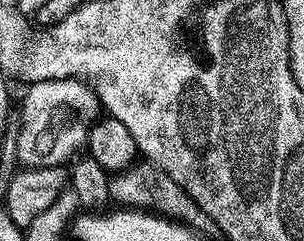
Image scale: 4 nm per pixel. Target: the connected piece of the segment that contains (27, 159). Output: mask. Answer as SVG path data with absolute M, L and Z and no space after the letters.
M49 78L33 83L27 90L30 91L22 98L22 119L18 122L18 158L22 161L21 165L29 168L69 163L79 153L77 150L86 146L90 129L99 117L97 97L89 85L78 78Z

